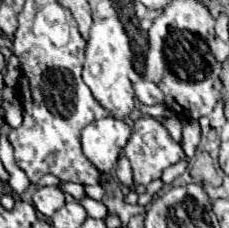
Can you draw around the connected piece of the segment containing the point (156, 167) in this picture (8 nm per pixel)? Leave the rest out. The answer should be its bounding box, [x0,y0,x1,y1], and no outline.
[124,117,184,185]

